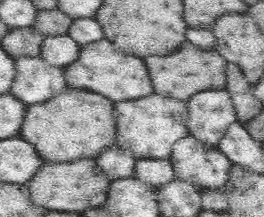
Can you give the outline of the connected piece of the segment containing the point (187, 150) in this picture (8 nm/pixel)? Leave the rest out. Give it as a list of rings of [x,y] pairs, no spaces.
[[[191,135],[176,141],[169,159],[174,168],[176,180],[187,181],[203,189],[222,189],[229,180],[229,173],[234,165],[220,150],[205,146]]]

